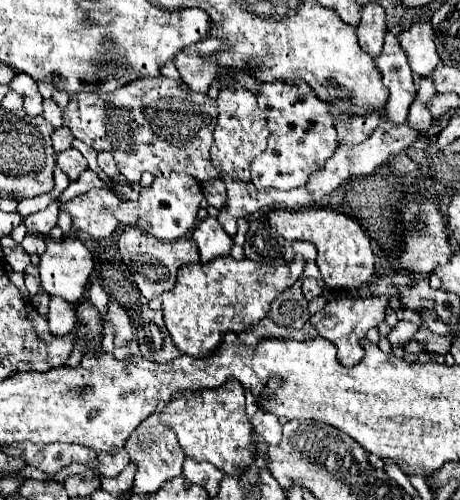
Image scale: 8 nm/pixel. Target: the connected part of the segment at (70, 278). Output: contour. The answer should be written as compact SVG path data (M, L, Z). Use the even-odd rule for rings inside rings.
M60 213L58 219L58 227L64 231L64 241L58 243L48 243L48 249L44 255L40 255L40 281L42 287L50 293L50 295L60 295L62 299L66 299L68 303L78 303L84 297L84 289L86 283L90 279L90 273L94 269L94 259L92 253L88 251L88 247L84 247L84 243L80 239L72 239L70 231L72 231L72 219L68 213Z

